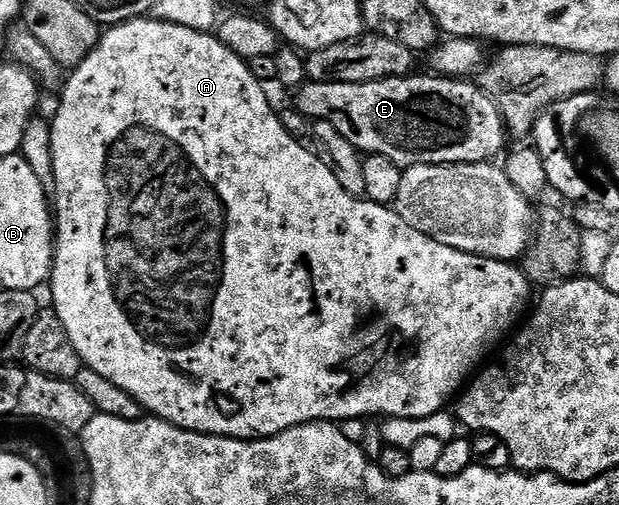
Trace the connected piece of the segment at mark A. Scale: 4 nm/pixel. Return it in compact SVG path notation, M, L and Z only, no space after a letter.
M138 17L121 21L118 27L104 32L96 49L75 68L73 75L64 84L65 92L61 95L61 104L57 107L57 116L51 119L53 133L54 173L57 182L55 194L55 223L63 227L65 235L58 234L55 239L55 277L65 281L69 291L85 291L89 295L89 313L67 313L61 315L63 327L71 337L84 366L95 369L95 373L103 373L107 381L115 381L119 389L131 393L135 401L139 401L150 416L174 423L185 431L198 431L201 435L224 435L226 439L268 439L271 435L281 435L292 427L301 427L304 423L322 421L342 421L341 419L365 419L368 415L381 415L390 419L422 419L446 410L449 398L466 386L467 380L474 374L473 366L508 333L512 332L513 319L521 314L524 316L525 302L529 299L531 280L520 266L504 259L488 259L482 255L472 255L459 249L451 249L431 236L416 231L410 223L403 221L392 206L383 203L370 203L364 197L347 193L337 180L332 167L320 154L312 155L302 140L294 139L281 123L281 116L269 104L265 91L246 60L241 59L226 43L222 43L216 34L196 31L183 25L167 23L156 17Z

